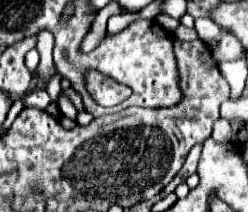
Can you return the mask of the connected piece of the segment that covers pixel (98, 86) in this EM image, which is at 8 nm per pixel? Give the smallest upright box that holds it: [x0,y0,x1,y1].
[85,69,132,107]

